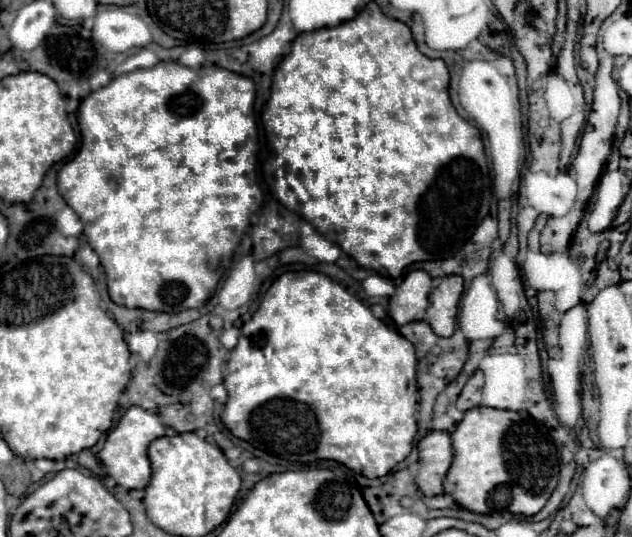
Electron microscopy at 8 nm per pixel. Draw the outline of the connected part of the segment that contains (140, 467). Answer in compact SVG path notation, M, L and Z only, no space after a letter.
M129 407L125 415L119 419L119 423L106 435L105 445L99 451L99 461L103 463L109 477L117 481L117 485L125 489L145 489L151 481L151 465L147 457L147 447L153 439L165 435L165 425L161 423L157 413L151 413L147 409Z

